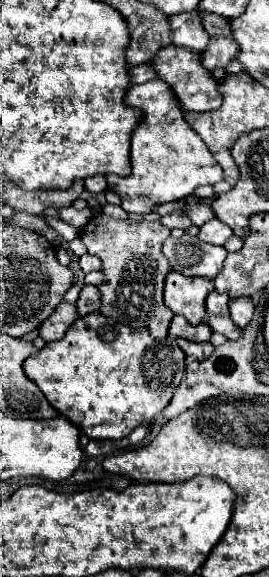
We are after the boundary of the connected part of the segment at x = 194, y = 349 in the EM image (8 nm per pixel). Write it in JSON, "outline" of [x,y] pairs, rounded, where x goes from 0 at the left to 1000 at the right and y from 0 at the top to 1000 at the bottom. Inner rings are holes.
{"outline":[[[665,586],[658,596],[665,596],[665,603],[673,603],[688,614],[725,617],[732,624],[777,624],[777,617],[792,614],[792,596],[784,596],[784,593],[747,593],[747,596],[732,596],[732,593],[703,593],[703,589]]]}

